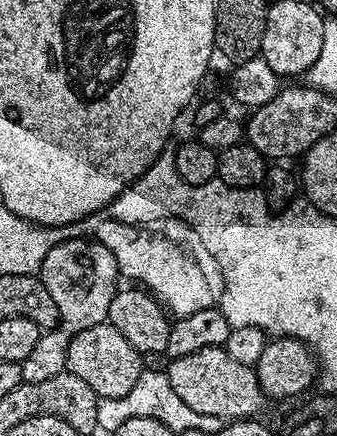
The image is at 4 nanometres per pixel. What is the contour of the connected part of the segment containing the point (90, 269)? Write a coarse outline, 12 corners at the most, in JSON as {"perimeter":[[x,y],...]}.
{"perimeter":[[104,244],[46,250],[60,325],[20,363],[24,382],[66,370],[70,339],[108,319],[120,286]]}

